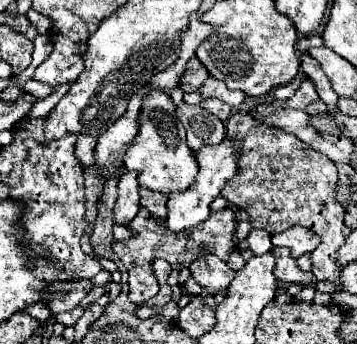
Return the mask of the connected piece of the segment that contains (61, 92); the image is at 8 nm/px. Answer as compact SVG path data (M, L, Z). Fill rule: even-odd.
M69 84L60 85L49 97L42 100L37 100L31 108L29 115L27 115L24 120L40 119L47 116L47 113L49 113L55 107L55 105L67 93L67 91L69 91L69 89Z

